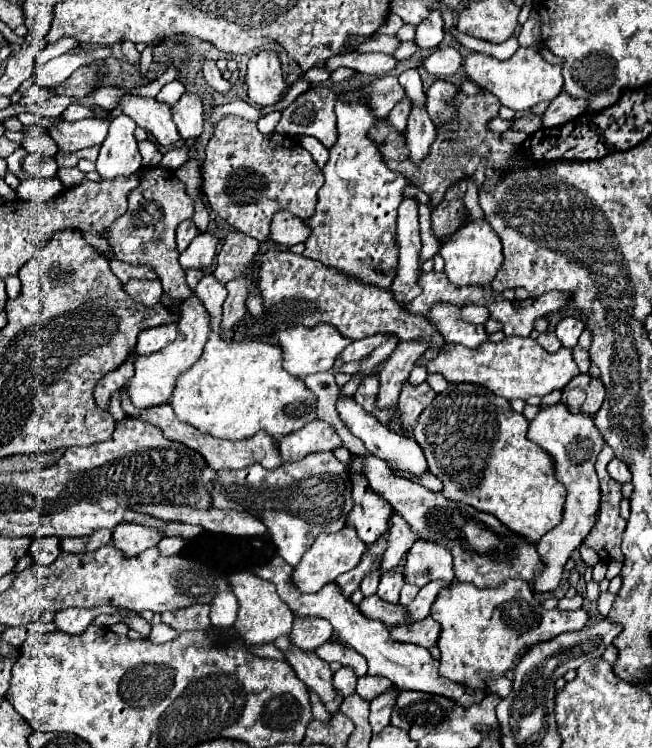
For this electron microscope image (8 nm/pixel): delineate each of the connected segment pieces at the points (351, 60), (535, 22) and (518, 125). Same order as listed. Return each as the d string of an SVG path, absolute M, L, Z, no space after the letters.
M352 51L346 55L336 55L332 59L328 59L326 69L334 71L338 67L350 67L356 69L364 75L374 75L374 77L382 77L388 75L394 67L396 67L396 59L392 55L386 53L360 53L360 51Z
M538 7L532 9L528 21L522 25L522 31L518 35L520 45L530 47L530 45L538 45L540 43L540 19L538 19Z
M530 113L526 117L520 117L520 119L512 119L510 123L512 123L512 127L510 127L512 131L524 131L528 135L532 135L534 131L538 131L542 127L540 115L534 115L534 113Z

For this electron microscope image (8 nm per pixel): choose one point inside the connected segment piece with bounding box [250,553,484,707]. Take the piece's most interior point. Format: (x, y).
(410, 667)

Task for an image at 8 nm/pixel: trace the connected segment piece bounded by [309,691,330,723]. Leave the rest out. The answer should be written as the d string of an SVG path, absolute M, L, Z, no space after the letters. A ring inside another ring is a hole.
M309 691L309 695L314 719L320 719L320 723L328 723L328 719L330 719L330 713L326 711L326 707L322 705L322 701L320 701L318 695L316 695L313 691Z

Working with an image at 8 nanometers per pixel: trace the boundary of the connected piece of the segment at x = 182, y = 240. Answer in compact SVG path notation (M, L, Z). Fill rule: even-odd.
M188 219L188 221L182 221L180 225L178 225L178 229L176 229L176 243L178 243L178 251L182 253L190 243L192 243L192 239L198 235L198 229L196 229L196 225Z

